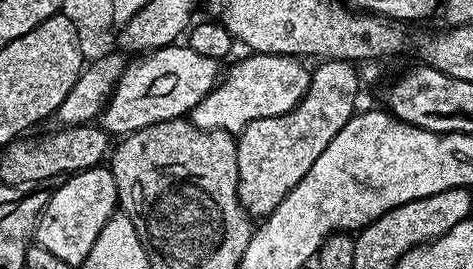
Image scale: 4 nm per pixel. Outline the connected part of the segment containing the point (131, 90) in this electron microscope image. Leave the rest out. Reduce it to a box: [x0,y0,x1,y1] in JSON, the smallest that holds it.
[98,43,222,135]

